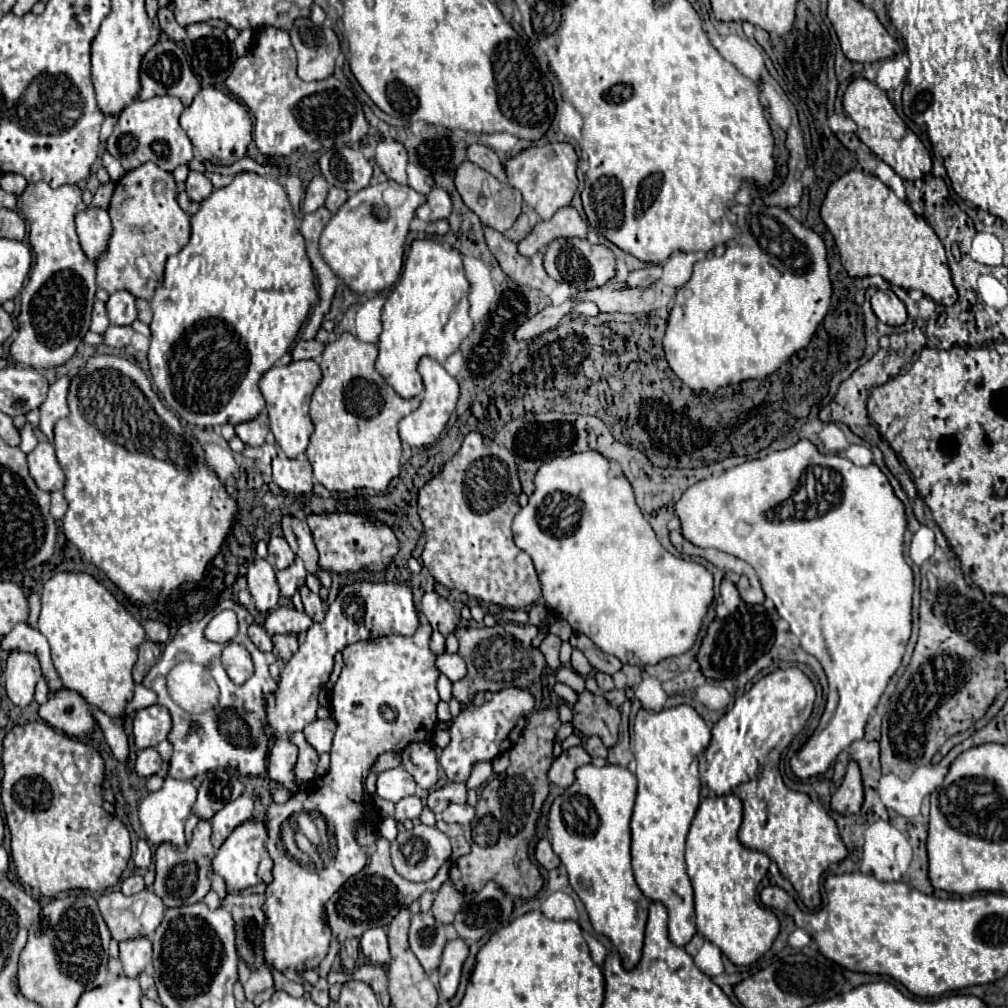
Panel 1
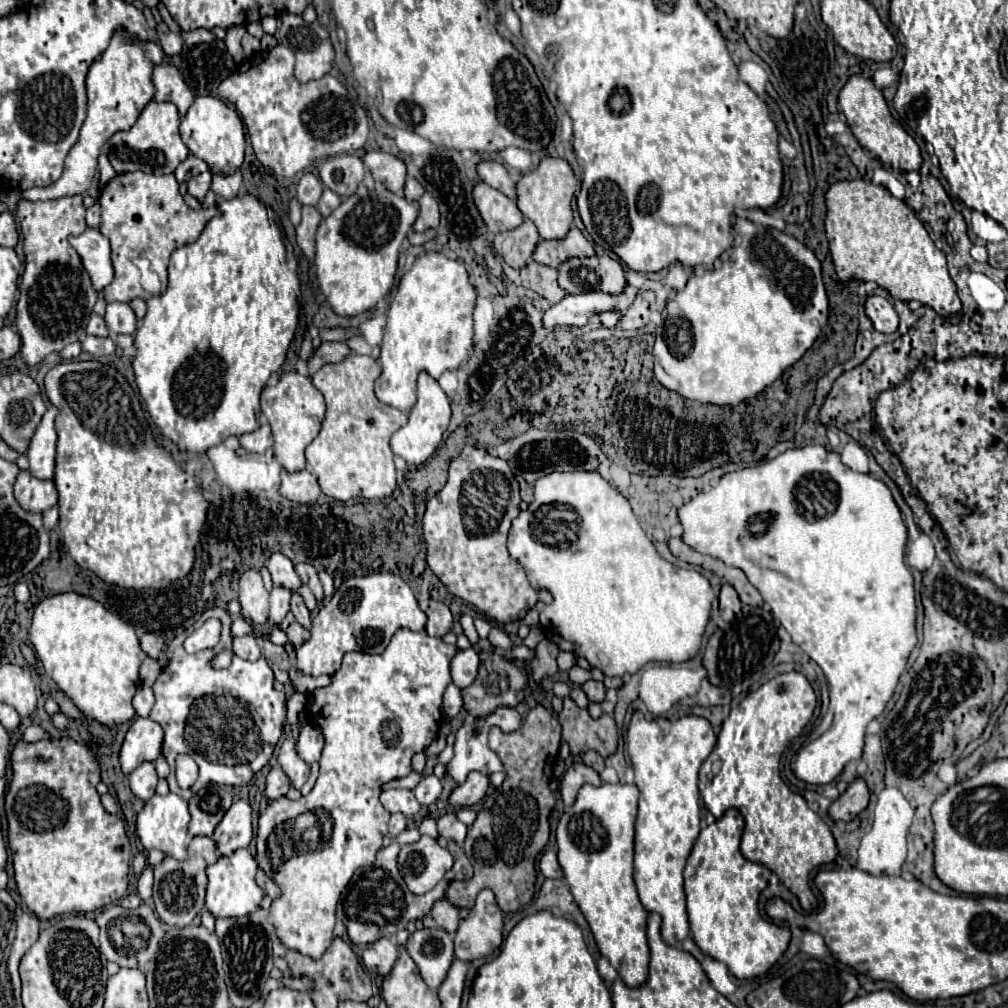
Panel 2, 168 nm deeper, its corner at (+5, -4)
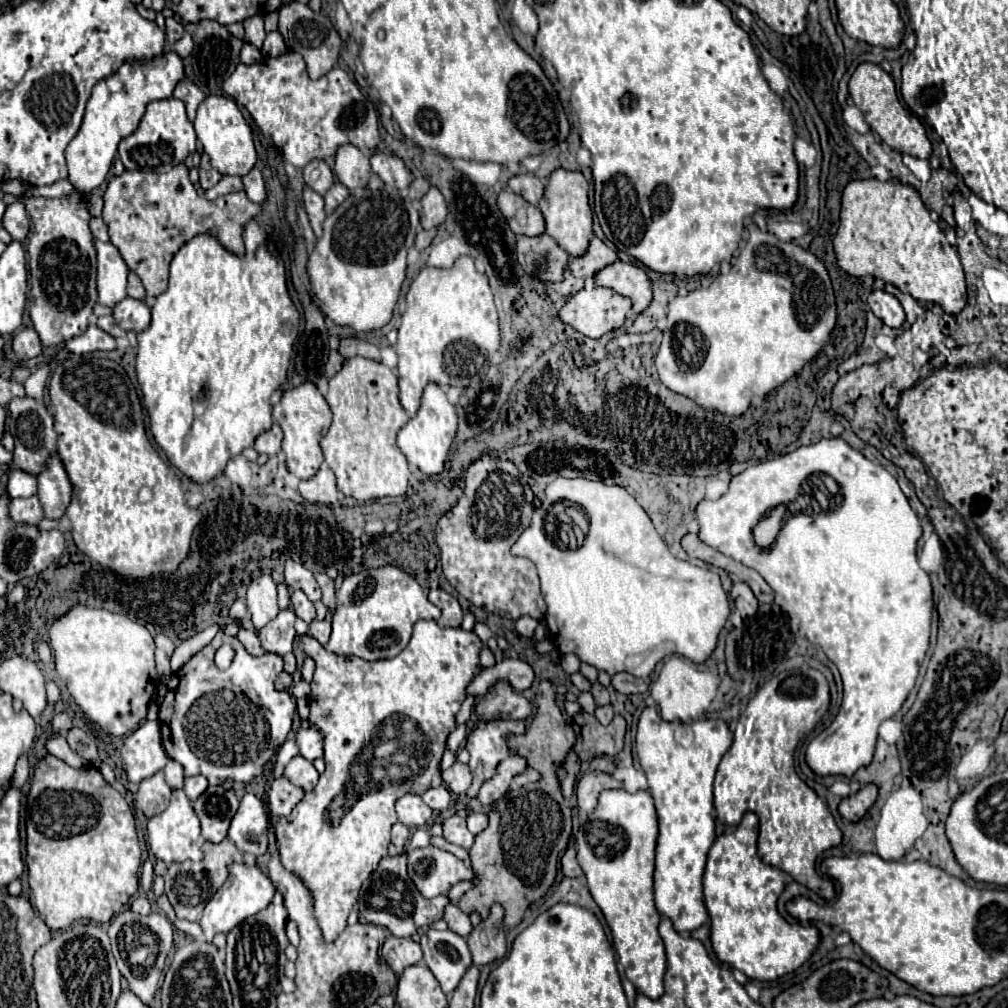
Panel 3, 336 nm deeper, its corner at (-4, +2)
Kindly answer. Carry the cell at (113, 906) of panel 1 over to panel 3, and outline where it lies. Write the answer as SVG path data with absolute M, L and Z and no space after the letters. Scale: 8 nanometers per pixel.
M125 909L123 913L115 915L109 923L109 939L111 939L111 951L113 957L117 959L121 975L127 977L129 989L141 997L147 1005L151 1005L153 995L159 987L163 965L167 959L167 953L173 945L173 925L167 919L165 913L155 913L151 911L149 915L139 915L131 909Z

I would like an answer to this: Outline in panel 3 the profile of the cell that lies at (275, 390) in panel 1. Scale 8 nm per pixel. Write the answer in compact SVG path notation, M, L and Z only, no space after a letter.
M305 381L297 387L287 389L279 403L273 407L273 419L281 425L283 429L283 451L287 455L287 467L289 471L299 477L299 479L309 479L313 477L313 473L317 473L319 465L323 463L323 453L319 447L319 439L327 433L329 425L331 425L331 407L325 401L325 397L321 395L321 391L311 383Z

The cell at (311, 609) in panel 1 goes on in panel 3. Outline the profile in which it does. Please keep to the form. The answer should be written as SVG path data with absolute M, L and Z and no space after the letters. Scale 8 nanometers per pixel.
M293 591L291 605L293 605L295 615L301 617L305 623L311 623L315 619L315 607L313 607L313 603L307 599L307 595L303 591Z

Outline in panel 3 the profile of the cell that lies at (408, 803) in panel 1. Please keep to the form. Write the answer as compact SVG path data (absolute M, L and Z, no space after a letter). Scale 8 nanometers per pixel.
M397 821L397 823L393 825L393 829L391 829L391 843L397 845L397 849L401 851L401 849L407 845L407 841L409 841L409 833L411 833L409 827Z

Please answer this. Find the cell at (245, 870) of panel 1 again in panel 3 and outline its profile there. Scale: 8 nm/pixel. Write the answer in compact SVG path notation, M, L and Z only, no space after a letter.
M231 863L229 865L229 877L223 883L221 889L217 889L217 893L211 897L211 901L205 905L205 911L199 919L207 941L213 939L215 933L227 933L229 929L233 929L233 925L241 923L245 917L251 917L253 913L259 913L261 909L265 909L275 893L275 885L273 881L259 869L257 863L253 865L243 865L243 863Z

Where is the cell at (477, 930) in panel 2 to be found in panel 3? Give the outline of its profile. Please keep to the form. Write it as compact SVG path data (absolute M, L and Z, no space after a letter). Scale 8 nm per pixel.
M495 903L489 915L471 931L469 935L469 951L473 957L473 965L481 967L491 961L503 959L507 953L505 941L505 927L503 927L503 907Z

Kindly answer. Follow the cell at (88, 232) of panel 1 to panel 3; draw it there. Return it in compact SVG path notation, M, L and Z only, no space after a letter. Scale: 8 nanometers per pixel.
M95 239L97 249L97 291L99 303L115 307L127 297L127 275L129 269L113 243L103 243Z

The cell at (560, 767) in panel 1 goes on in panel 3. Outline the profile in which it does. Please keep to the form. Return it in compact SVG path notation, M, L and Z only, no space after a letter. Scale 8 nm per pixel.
M587 771L579 777L577 781L577 807L585 813L591 813L597 805L597 793L601 793L601 789L615 789L621 787L621 783L613 777L607 775L603 771Z

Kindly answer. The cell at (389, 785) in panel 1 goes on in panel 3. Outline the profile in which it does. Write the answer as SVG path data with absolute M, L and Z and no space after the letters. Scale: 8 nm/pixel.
M407 793L401 799L397 799L395 807L397 807L399 821L409 825L409 827L425 825L425 823L429 823L429 819L433 815L433 811L425 805L425 801L419 795L413 795L413 793Z

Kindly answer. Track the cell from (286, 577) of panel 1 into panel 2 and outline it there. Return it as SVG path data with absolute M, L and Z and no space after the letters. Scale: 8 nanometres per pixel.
M274 587L274 591L270 593L270 617L268 617L268 623L272 627L278 627L280 621L286 617L286 613L290 611L290 591L284 589L284 587Z

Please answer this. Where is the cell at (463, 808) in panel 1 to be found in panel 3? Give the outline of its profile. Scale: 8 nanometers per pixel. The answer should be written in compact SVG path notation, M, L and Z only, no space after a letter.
M453 815L449 817L445 823L443 823L443 837L455 845L461 845L465 849L469 849L473 845L473 835L471 831L467 829L465 825L465 819L459 817L459 815Z

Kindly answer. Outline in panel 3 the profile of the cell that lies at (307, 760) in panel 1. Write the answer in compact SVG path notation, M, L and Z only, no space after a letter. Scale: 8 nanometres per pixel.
M295 755L287 765L285 765L285 773L283 773L289 781L293 781L295 785L303 787L305 791L311 791L317 785L319 773L313 767L311 761L307 761L301 755Z

